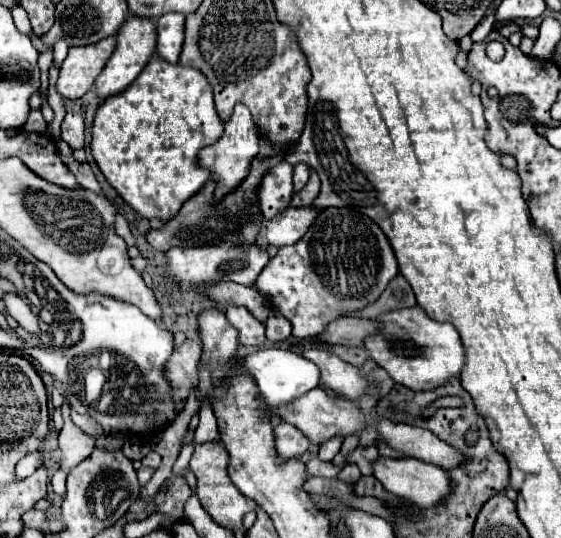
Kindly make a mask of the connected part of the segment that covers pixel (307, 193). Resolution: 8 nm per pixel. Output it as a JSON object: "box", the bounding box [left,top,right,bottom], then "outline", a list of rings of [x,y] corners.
{"box":[292,167,320,205],"outline":[[[310,167],[310,179],[308,179],[306,187],[292,197],[292,205],[310,205],[318,197],[318,187],[320,187],[318,173]]]}

